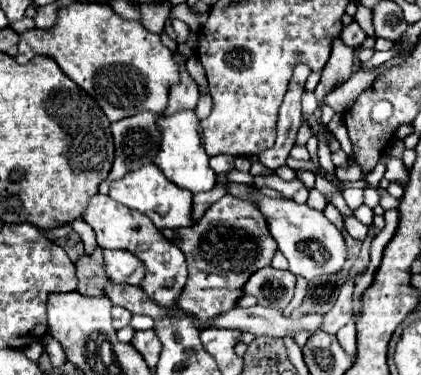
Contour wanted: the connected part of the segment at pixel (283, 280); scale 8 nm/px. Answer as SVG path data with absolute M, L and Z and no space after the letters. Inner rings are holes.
M271 266L253 272L243 286L243 292L255 296L261 306L271 306L277 310L283 310L291 302L293 290L295 276L289 270L275 270Z

